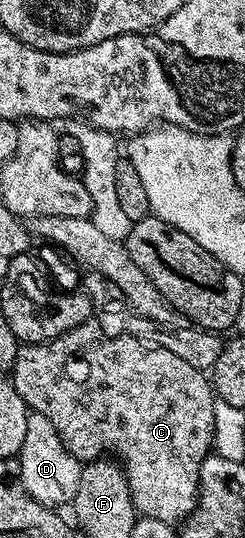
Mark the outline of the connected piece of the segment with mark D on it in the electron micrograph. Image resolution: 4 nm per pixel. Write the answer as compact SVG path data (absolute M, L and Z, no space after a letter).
M35 412L29 413L26 420L26 440L22 440L22 448L18 457L20 479L26 492L30 492L34 500L53 508L67 507L71 503L72 497L78 492L82 463L64 447L54 424L50 424L46 416Z

